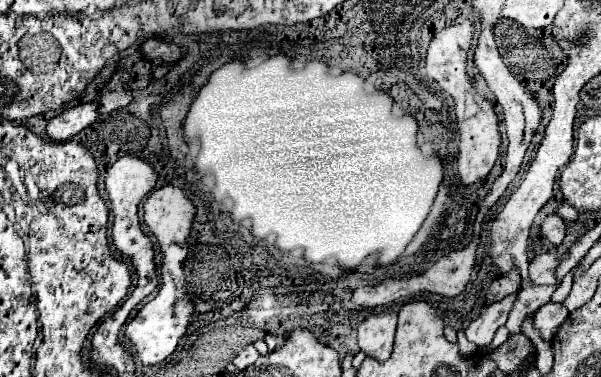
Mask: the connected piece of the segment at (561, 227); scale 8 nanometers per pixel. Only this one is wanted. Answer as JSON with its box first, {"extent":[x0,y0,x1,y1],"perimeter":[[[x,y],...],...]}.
{"extent":[542,216,566,246],"perimeter":[[[548,216],[542,224],[542,234],[552,244],[560,246],[564,242],[564,236],[566,236],[566,222],[560,216]]]}

